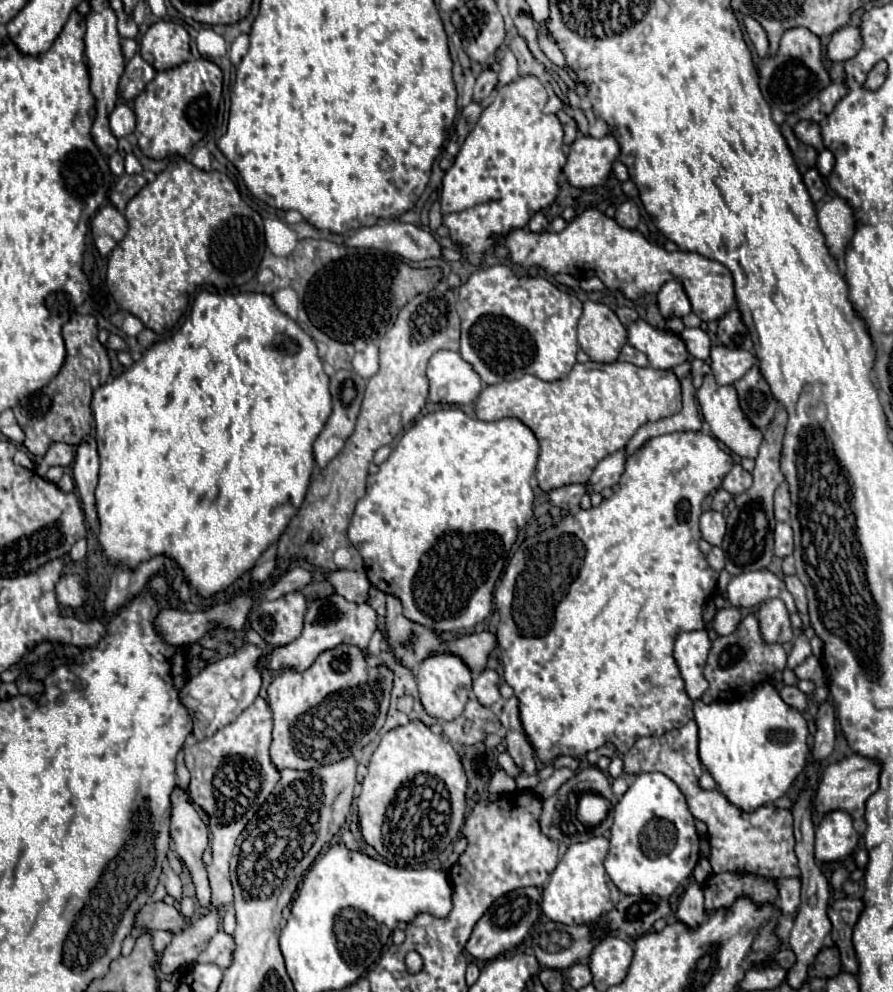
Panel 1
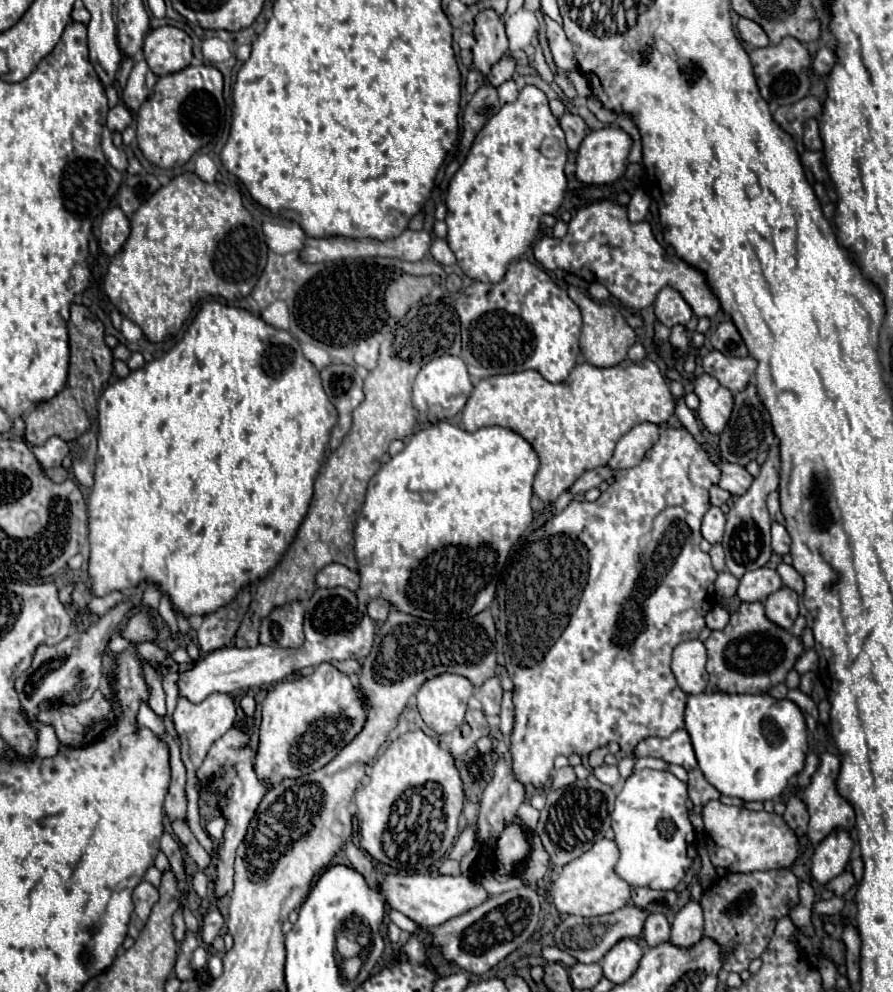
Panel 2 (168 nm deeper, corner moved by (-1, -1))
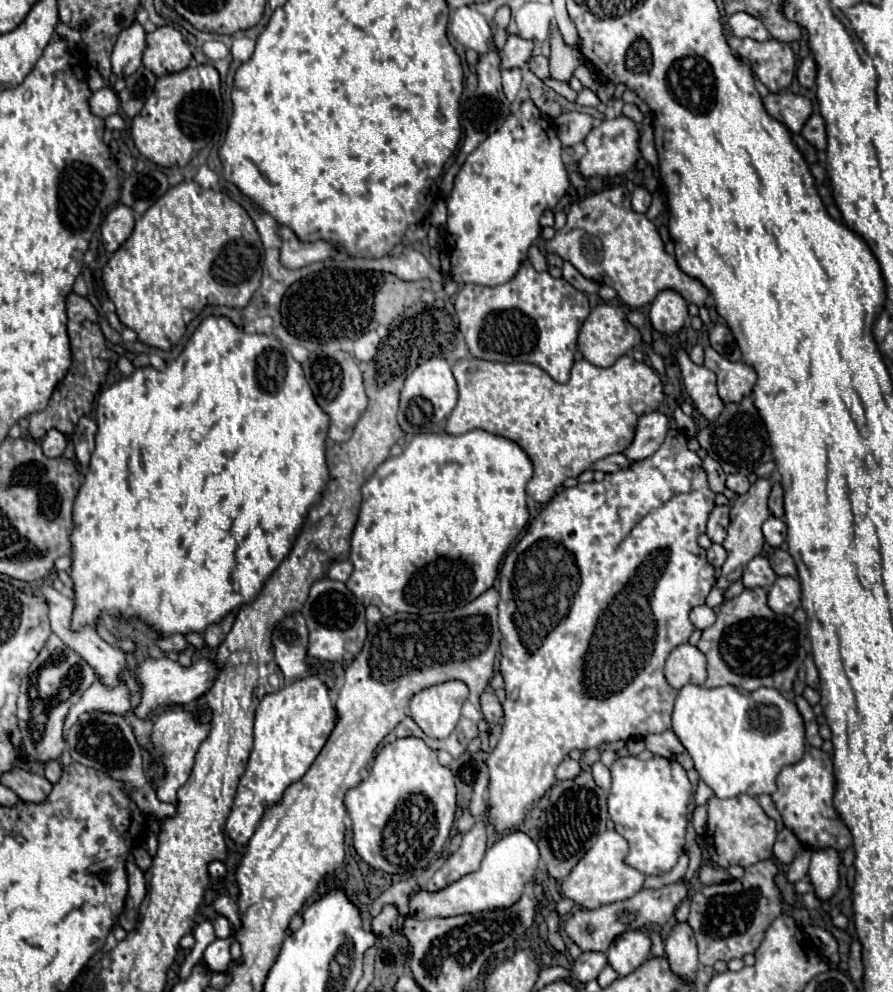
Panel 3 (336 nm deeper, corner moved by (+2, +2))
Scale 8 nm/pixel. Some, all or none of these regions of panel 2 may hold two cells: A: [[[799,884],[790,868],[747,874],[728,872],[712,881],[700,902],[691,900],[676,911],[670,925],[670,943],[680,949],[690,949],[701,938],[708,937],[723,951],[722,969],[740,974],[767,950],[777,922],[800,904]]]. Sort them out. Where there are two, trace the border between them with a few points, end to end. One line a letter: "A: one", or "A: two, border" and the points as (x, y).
A: two, border (700, 902), (703, 919), (703, 936)

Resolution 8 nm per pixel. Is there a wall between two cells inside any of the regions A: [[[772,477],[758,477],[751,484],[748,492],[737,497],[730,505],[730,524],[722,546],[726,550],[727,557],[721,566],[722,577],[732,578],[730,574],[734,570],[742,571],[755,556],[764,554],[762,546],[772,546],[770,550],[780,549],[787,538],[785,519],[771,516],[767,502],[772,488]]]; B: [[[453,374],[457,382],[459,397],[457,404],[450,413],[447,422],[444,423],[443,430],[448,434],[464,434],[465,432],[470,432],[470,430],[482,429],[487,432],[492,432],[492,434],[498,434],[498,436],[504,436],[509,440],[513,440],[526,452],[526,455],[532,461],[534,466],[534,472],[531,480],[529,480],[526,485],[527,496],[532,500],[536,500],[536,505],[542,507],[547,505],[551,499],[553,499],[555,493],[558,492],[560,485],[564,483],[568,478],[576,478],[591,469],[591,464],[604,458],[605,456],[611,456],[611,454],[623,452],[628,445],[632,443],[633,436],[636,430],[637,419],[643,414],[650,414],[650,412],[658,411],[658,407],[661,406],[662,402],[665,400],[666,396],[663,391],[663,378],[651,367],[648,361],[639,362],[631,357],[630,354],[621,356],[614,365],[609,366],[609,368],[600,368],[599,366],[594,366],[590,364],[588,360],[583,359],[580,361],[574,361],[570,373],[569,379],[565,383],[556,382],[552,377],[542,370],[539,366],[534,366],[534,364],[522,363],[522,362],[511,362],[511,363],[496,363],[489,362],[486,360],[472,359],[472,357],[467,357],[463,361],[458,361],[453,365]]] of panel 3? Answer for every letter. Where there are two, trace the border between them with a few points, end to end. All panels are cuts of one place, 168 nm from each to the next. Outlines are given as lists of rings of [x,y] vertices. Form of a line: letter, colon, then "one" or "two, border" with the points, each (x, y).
A: two, border (770, 514), (761, 526), (761, 532), (766, 545)
B: one

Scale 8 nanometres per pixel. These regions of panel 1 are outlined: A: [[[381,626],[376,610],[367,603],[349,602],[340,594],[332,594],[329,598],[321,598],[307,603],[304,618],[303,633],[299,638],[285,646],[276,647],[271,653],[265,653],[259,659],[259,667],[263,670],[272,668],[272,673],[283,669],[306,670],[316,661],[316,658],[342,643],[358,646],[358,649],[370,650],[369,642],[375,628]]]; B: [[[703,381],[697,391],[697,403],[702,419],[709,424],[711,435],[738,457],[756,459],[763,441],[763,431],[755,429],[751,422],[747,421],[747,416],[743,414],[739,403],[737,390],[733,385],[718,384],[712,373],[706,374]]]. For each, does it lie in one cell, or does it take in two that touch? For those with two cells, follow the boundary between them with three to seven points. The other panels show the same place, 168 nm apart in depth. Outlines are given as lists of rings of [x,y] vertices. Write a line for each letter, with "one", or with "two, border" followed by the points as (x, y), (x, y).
A: one
B: one

